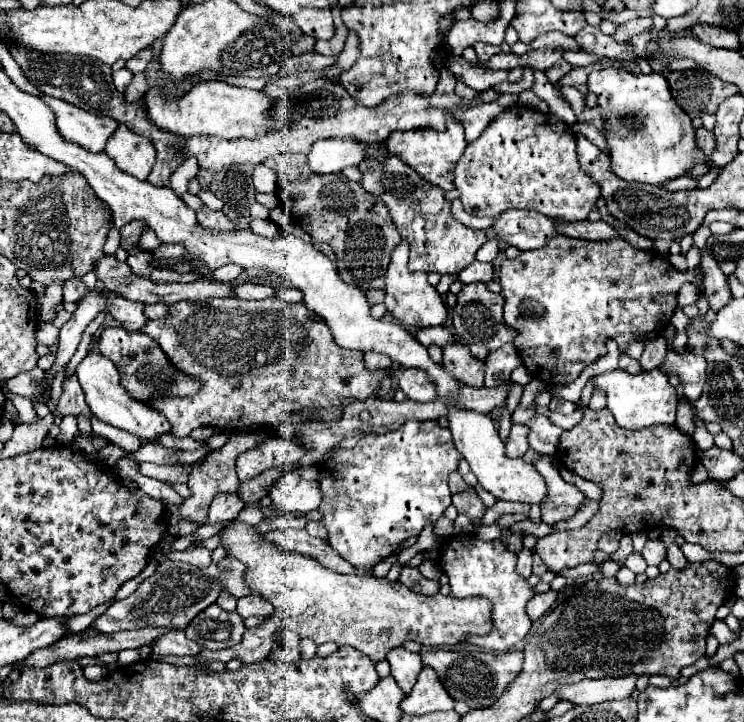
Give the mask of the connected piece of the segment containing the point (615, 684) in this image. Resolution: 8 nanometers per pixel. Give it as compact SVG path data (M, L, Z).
M626 675L626 677L606 677L606 679L584 679L576 685L562 685L556 689L560 699L566 699L570 703L604 703L614 699L630 697L630 693L636 689L638 675Z

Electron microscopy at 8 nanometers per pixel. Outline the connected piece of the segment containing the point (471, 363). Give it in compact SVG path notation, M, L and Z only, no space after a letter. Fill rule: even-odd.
M462 343L444 347L442 367L464 385L470 385L470 387L484 385L484 361L472 357L470 349Z

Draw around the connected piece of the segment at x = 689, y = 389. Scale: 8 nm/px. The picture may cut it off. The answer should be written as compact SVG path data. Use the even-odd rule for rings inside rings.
M668 351L664 365L660 367L664 373L676 373L680 381L684 383L684 393L686 397L694 403L704 389L704 379L706 379L706 363L700 355L694 353L674 353Z

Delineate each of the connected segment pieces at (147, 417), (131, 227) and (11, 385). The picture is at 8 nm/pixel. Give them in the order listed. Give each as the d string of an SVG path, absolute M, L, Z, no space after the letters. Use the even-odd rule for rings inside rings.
M88 353L84 357L84 361L78 365L76 369L78 381L82 385L82 391L86 395L86 403L90 407L90 411L104 423L128 431L136 437L140 437L144 443L154 443L160 435L172 433L172 427L168 423L168 419L164 419L164 415L160 415L158 411L146 407L144 403L136 401L122 385L120 385L120 377L118 371L114 367L114 363L110 359L106 359L100 353Z
M132 221L132 223L124 225L124 227L120 229L120 247L122 247L126 253L132 251L134 247L142 249L142 247L140 247L140 235L142 235L142 231L144 231L146 227L148 227L148 225L146 225L146 223L140 223L140 221Z
M32 369L28 373L20 373L12 379L8 379L8 389L16 395L28 397L32 403L36 403L36 387L40 387L40 379L44 379L44 371L42 369Z

